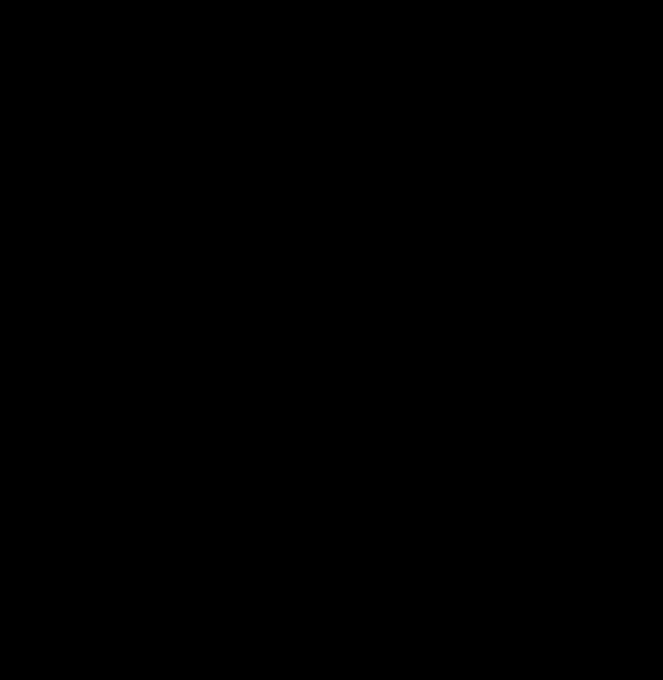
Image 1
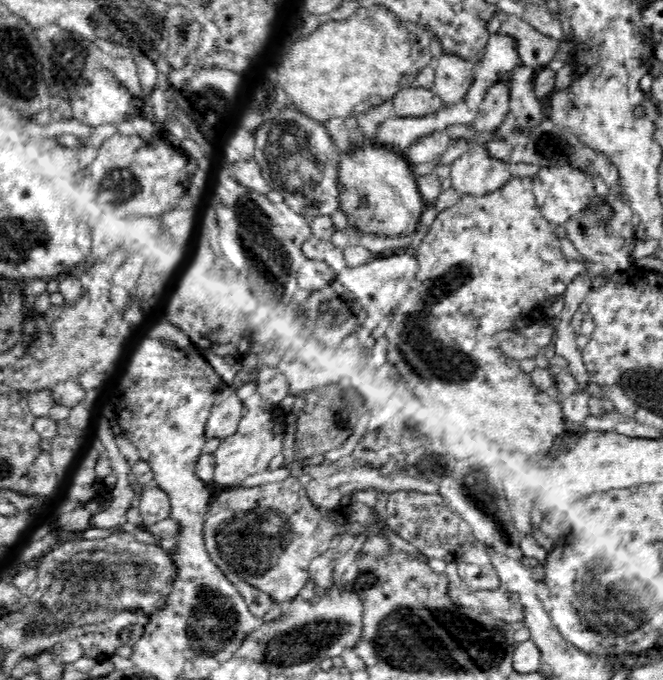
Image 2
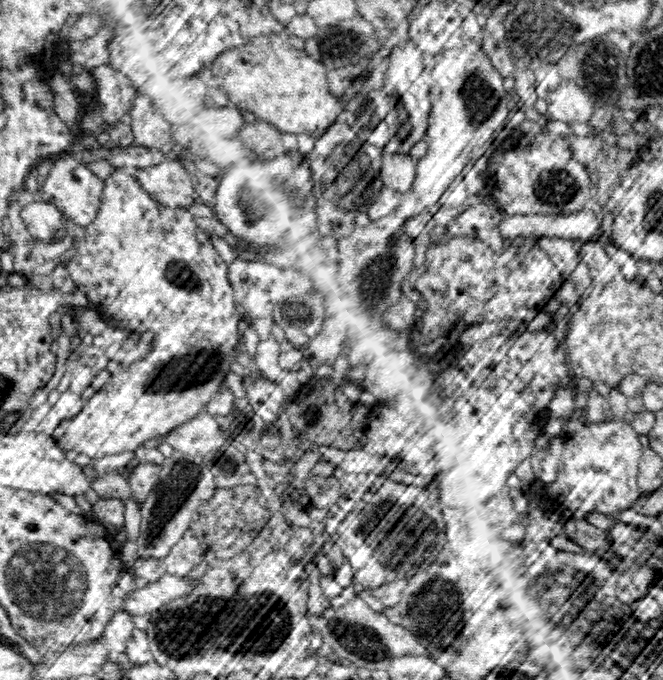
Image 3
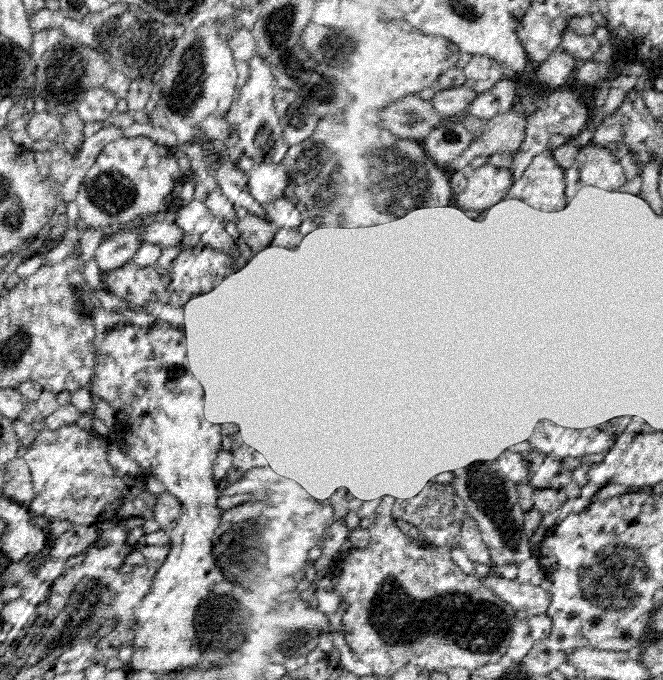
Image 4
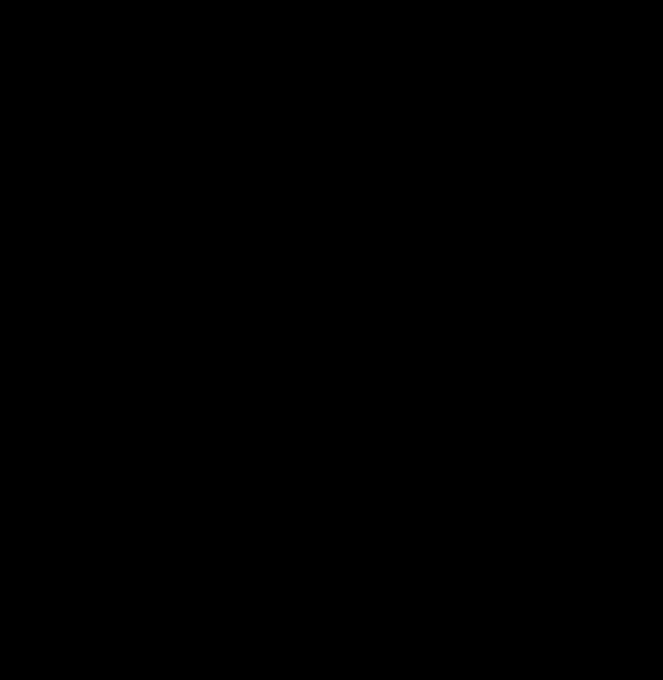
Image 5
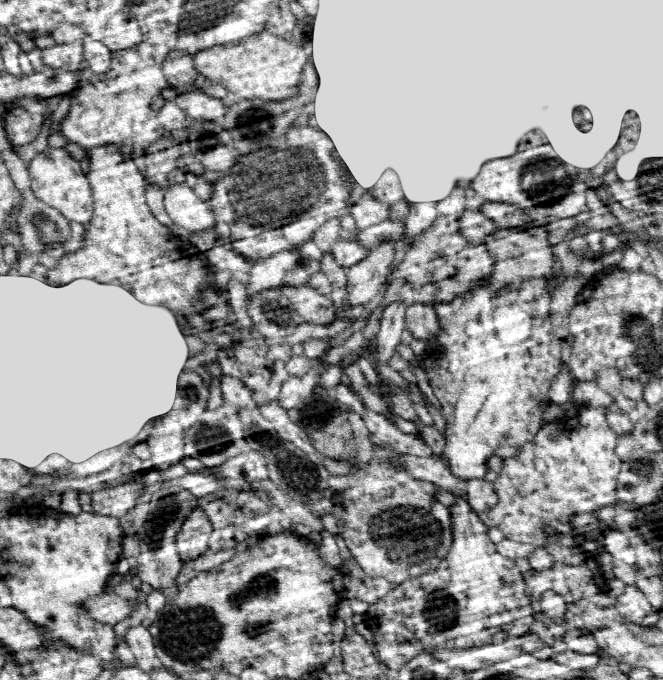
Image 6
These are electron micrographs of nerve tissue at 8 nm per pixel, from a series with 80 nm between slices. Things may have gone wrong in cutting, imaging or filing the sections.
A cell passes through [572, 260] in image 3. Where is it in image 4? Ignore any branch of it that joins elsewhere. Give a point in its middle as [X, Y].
[122, 249]

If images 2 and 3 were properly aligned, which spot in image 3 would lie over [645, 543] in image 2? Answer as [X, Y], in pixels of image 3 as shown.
[0, 542]

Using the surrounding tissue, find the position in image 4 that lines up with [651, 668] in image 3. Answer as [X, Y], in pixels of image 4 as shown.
[13, 673]

